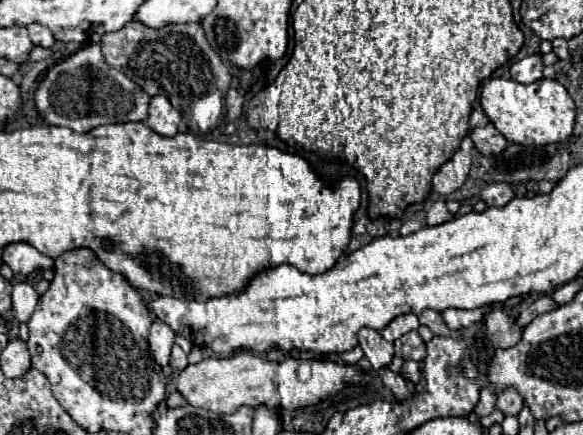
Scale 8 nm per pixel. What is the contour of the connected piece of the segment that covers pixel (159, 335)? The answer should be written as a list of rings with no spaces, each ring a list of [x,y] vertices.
[[[155,321],[151,325],[151,333],[149,333],[149,347],[151,347],[153,359],[161,367],[169,365],[169,355],[171,355],[173,343],[175,343],[175,333],[163,321]]]

